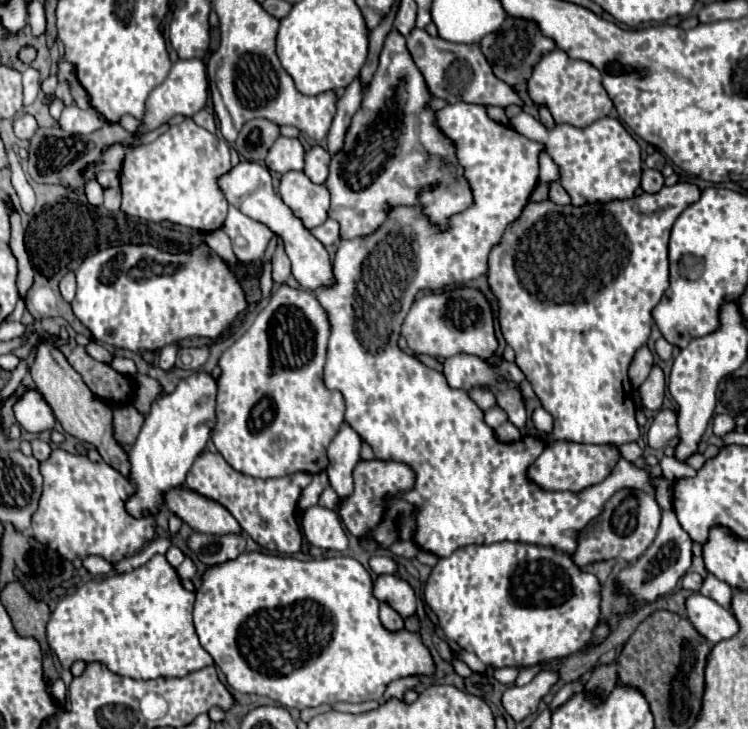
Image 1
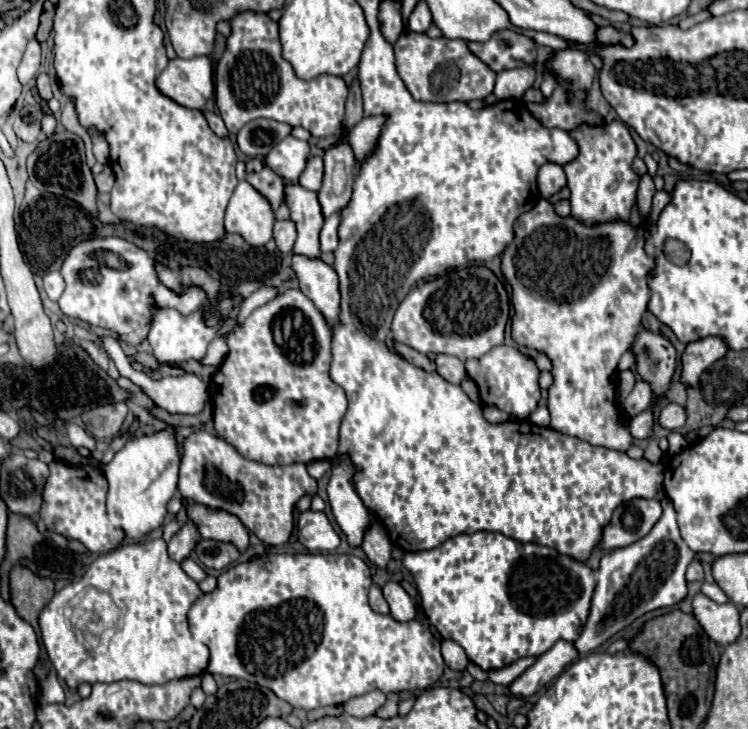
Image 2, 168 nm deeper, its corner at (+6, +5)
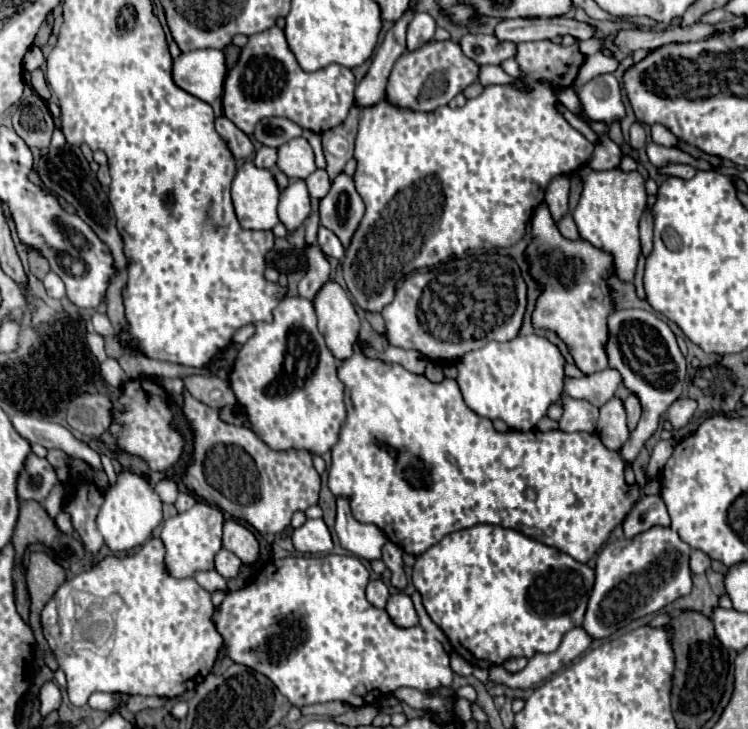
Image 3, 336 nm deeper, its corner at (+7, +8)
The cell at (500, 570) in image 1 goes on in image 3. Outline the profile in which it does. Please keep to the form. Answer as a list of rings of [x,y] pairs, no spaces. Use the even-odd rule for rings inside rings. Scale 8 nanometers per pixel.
[[[475,524],[473,528],[447,534],[439,544],[415,558],[411,576],[415,588],[423,596],[427,614],[445,632],[453,650],[479,668],[501,666],[509,658],[519,656],[531,658],[537,652],[555,652],[563,634],[581,626],[593,578],[593,570],[587,564],[573,560],[569,554],[527,538],[517,530],[491,524]]]

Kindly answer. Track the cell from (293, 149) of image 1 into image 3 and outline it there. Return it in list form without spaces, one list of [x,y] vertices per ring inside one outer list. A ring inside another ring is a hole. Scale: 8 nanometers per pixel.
[[[293,138],[277,148],[277,168],[289,178],[307,178],[315,172],[315,158],[309,142],[305,138]]]

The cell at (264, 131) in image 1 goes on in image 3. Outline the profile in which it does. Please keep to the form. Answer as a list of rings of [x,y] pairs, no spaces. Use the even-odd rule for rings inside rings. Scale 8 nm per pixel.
[[[263,118],[255,126],[253,136],[263,146],[279,148],[287,140],[301,136],[301,132],[303,132],[303,128],[295,126],[295,122],[291,122],[289,118]]]

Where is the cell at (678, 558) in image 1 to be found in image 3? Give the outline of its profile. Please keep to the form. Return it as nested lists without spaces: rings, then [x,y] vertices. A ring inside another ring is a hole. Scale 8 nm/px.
[[[653,526],[629,540],[623,538],[607,544],[597,556],[595,584],[583,620],[587,634],[593,640],[609,638],[629,622],[653,614],[673,600],[687,596],[691,592],[689,556],[691,548],[679,538],[679,534],[675,534],[675,530],[665,526]]]

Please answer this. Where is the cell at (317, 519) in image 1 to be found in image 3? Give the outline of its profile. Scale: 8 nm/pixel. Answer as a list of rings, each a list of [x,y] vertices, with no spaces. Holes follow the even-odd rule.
[[[317,518],[317,520],[307,520],[301,528],[293,532],[293,546],[295,550],[305,554],[323,554],[333,550],[333,540],[325,522]]]

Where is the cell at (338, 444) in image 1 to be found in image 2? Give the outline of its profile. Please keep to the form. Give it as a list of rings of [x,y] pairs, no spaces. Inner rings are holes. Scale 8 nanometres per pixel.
[[[340,457],[332,465],[332,477],[328,483],[328,499],[336,523],[348,539],[350,547],[360,547],[370,527],[370,511],[364,507],[360,497],[356,497],[352,485],[352,463],[348,457]]]

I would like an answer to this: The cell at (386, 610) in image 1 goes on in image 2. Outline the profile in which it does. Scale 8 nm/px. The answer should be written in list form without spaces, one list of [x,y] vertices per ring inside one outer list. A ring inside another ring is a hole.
[[[372,585],[370,587],[370,607],[376,611],[376,613],[382,613],[382,615],[388,615],[390,611],[388,611],[388,603],[386,603],[386,599],[382,597],[382,589],[378,587],[378,585]]]

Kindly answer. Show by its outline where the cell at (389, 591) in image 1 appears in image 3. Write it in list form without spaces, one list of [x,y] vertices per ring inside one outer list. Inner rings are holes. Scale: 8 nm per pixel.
[[[393,592],[389,596],[389,600],[387,600],[387,608],[385,610],[395,620],[395,624],[399,624],[403,628],[419,624],[415,608],[413,608],[413,602],[411,602],[411,596],[407,596],[405,592]]]

